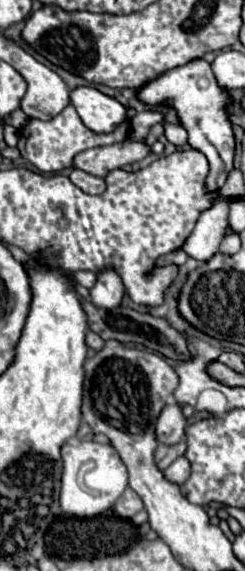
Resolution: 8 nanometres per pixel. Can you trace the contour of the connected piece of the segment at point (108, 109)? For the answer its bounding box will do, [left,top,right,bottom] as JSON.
[70,87,128,133]

